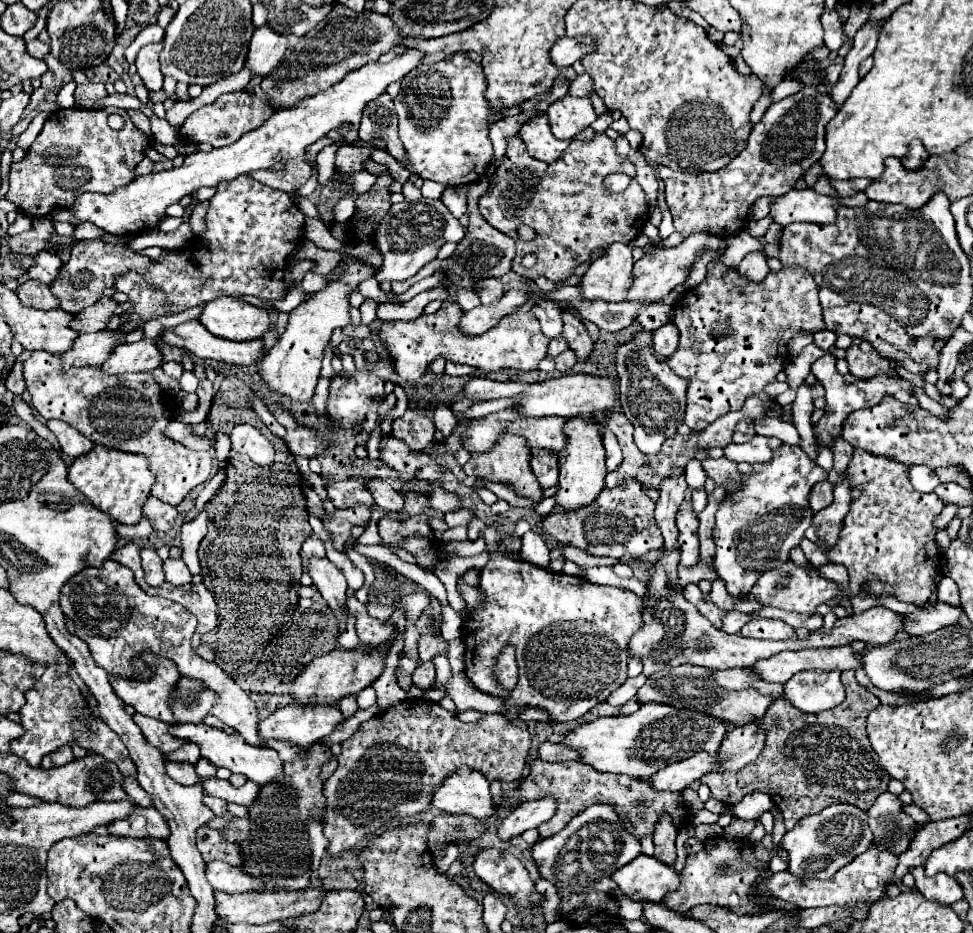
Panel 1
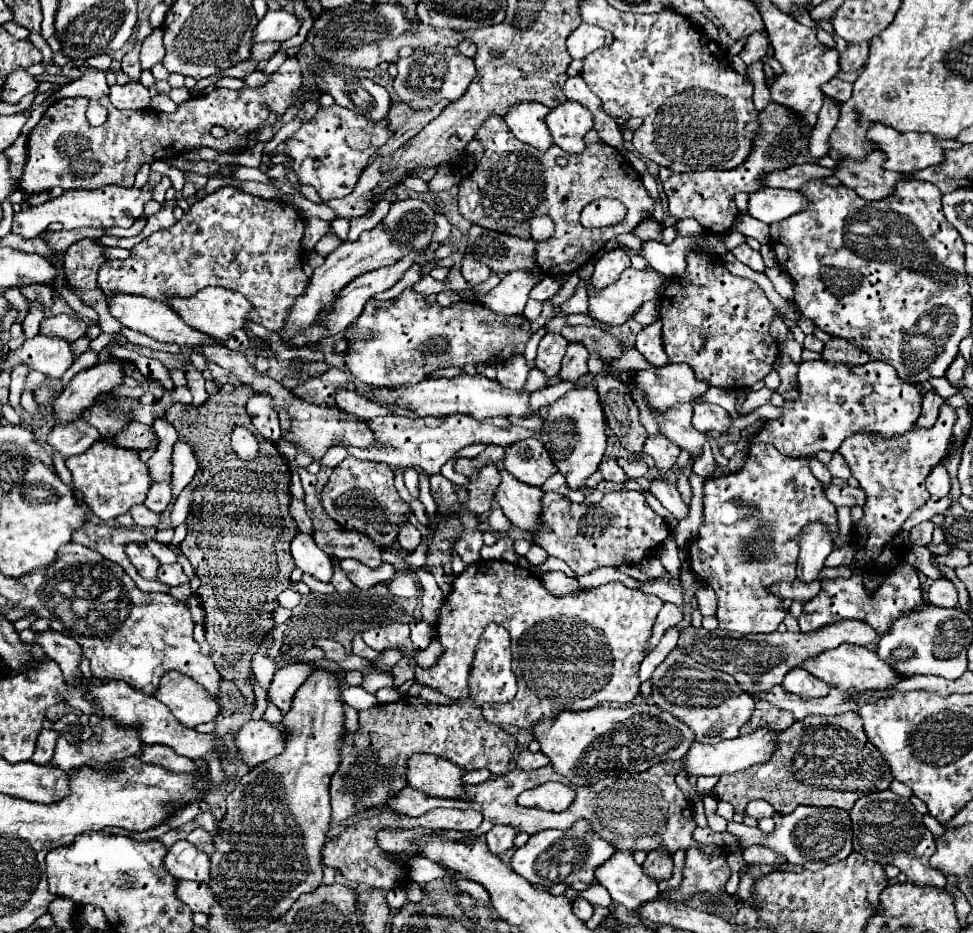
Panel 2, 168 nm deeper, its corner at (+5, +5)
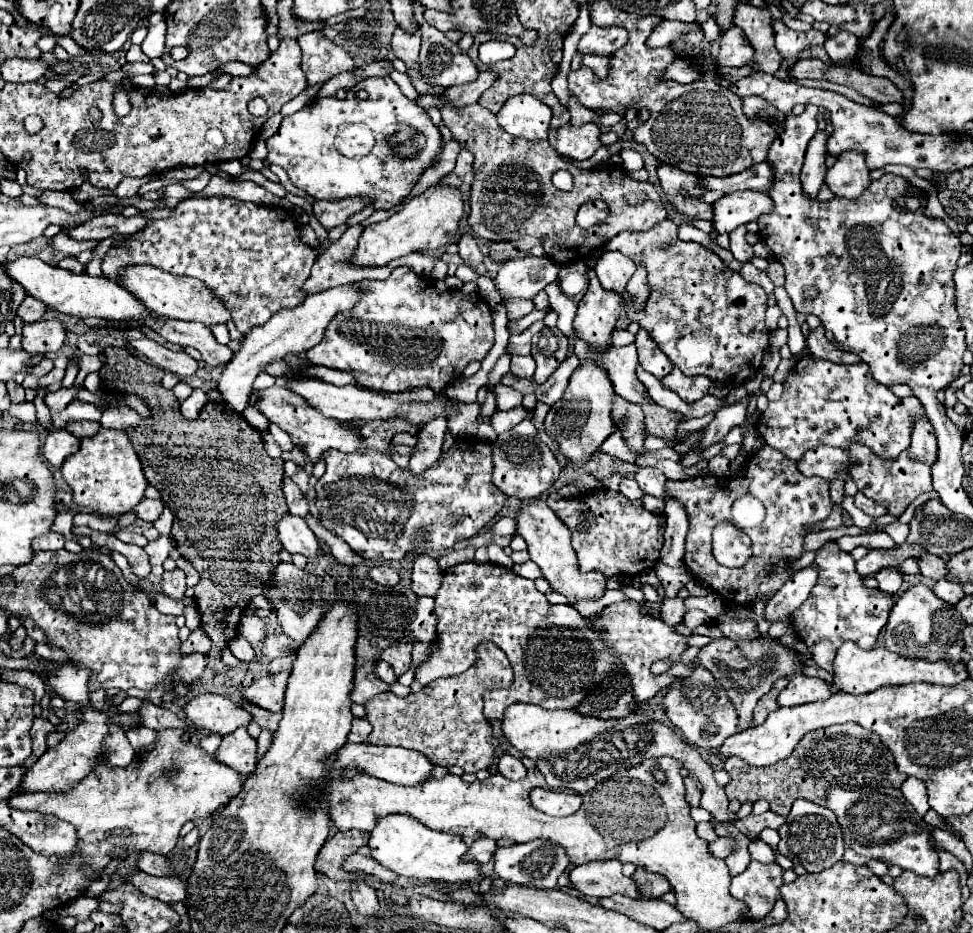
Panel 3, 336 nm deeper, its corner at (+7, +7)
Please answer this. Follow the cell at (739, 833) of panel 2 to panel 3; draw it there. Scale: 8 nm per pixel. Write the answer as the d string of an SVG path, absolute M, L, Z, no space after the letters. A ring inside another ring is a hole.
M719 837L717 841L709 843L709 851L719 859L725 859L733 851L733 847L735 847L735 839L733 837Z

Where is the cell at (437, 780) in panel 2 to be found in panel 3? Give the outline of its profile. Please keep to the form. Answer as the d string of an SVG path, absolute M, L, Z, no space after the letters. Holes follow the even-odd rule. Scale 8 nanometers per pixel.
M347 743L339 749L339 753L335 755L335 763L333 769L347 769L347 767L359 767L365 769L369 775L377 777L377 779L385 779L385 781L393 781L397 785L423 785L427 779L431 779L435 765L421 753L413 751L413 749L405 749L405 747L377 747L377 745L355 745L355 743Z

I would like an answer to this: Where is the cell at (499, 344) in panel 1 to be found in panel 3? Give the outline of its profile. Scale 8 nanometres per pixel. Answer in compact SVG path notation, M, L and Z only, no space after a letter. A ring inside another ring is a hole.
M395 267L385 281L359 281L359 287L367 289L367 295L351 311L337 315L329 323L323 341L309 349L307 357L315 365L351 373L363 387L383 393L403 393L417 387L441 391L461 377L467 363L483 361L495 343L491 309L479 293L437 293L429 279L417 277L409 267Z

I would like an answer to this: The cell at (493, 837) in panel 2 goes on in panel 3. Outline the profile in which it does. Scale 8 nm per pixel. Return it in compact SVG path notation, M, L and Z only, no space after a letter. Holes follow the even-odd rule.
M479 837L471 845L471 849L469 849L469 853L467 853L465 859L473 859L473 861L477 859L479 863L487 863L487 861L493 859L493 853L495 851L497 851L497 841L489 839L489 837Z

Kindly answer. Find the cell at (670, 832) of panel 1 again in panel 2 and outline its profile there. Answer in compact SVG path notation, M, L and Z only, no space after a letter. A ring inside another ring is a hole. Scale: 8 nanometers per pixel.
M651 851L647 853L643 871L655 881L665 881L673 873L673 859L669 855L663 855L663 851Z

